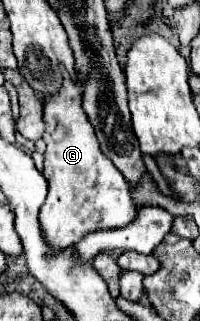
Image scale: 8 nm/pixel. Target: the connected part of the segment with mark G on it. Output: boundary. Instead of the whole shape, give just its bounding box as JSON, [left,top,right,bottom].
[40,71,138,251]

